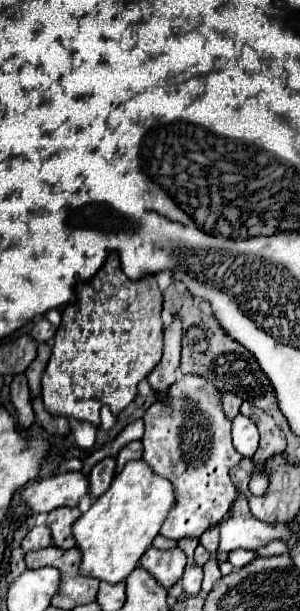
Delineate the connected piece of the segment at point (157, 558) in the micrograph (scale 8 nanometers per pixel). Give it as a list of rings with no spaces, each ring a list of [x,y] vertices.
[[[153,546],[139,560],[139,564],[145,570],[149,570],[163,588],[171,588],[183,576],[185,562],[187,562],[187,558],[185,558],[183,550],[179,550],[179,548],[159,550]]]

